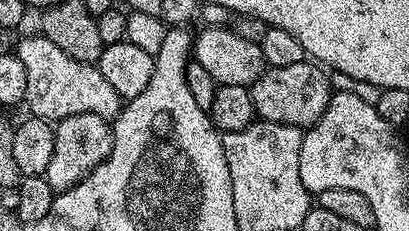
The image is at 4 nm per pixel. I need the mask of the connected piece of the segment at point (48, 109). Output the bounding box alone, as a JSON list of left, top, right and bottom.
[16,35,124,123]

